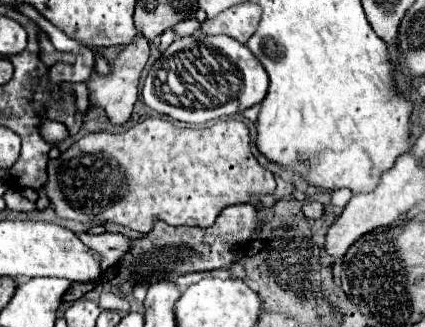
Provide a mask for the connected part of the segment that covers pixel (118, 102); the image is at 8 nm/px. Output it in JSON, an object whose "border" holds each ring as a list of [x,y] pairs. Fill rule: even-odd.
{"border":[[[140,33],[134,37],[134,41],[130,45],[126,45],[116,59],[110,59],[110,73],[108,75],[100,75],[96,71],[92,71],[92,75],[88,77],[88,81],[84,81],[84,85],[88,87],[88,101],[91,109],[102,108],[108,115],[108,119],[114,125],[122,125],[130,119],[132,113],[132,105],[138,97],[138,81],[140,81],[140,73],[148,61],[150,55],[150,47],[146,37],[142,37]]]}

